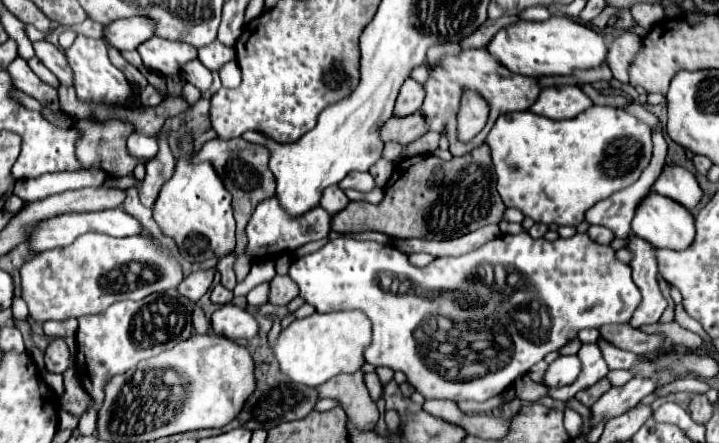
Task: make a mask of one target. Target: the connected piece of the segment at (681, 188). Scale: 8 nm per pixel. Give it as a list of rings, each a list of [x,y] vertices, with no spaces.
[[[674,166],[670,172],[662,172],[652,188],[688,210],[694,210],[702,200],[702,188],[698,186],[696,176],[682,166]]]

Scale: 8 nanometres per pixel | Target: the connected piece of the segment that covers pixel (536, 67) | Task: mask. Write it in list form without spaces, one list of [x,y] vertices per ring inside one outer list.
[[[552,16],[546,22],[528,22],[512,24],[498,32],[490,48],[496,60],[502,60],[512,72],[524,76],[568,76],[574,70],[590,70],[598,68],[608,54],[608,44],[602,34],[594,32],[592,28],[568,18],[568,16]]]

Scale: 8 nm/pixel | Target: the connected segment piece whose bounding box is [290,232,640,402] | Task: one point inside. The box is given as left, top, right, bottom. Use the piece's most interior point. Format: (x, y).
(553, 290)

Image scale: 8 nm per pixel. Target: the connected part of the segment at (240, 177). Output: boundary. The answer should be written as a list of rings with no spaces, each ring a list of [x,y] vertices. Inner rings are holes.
[[[214,138],[214,140],[208,140],[200,152],[196,152],[194,160],[212,162],[226,190],[232,194],[232,208],[234,208],[234,218],[236,218],[236,238],[242,240],[242,232],[246,224],[250,222],[252,212],[258,206],[258,202],[274,196],[274,174],[268,166],[270,150],[266,146],[246,142],[244,138],[232,138],[232,140]]]

